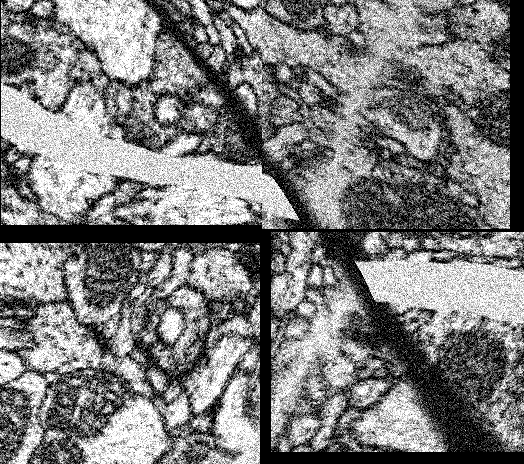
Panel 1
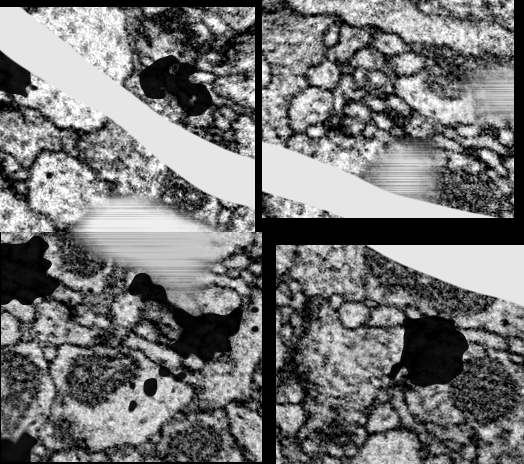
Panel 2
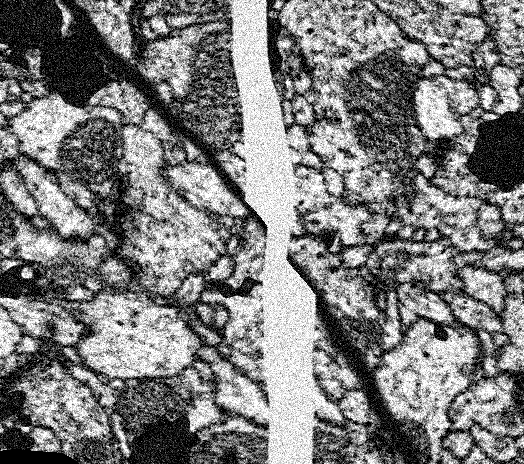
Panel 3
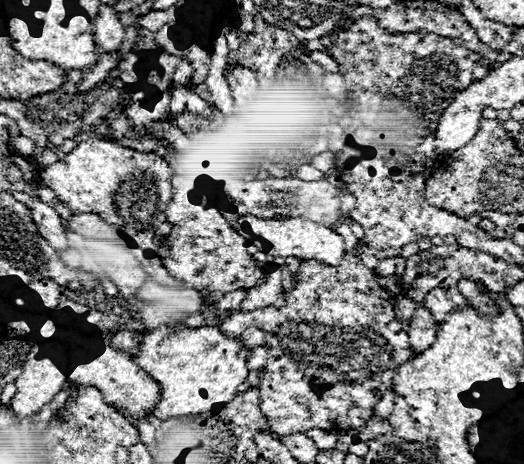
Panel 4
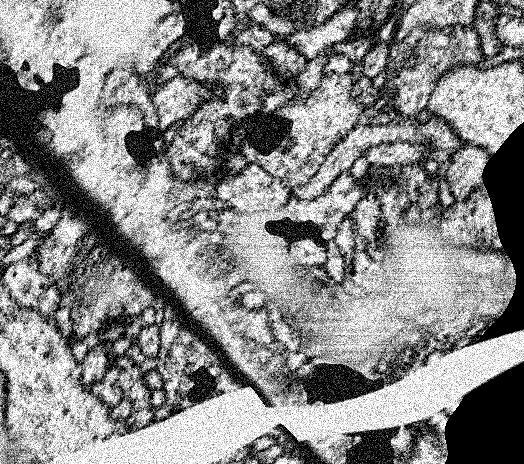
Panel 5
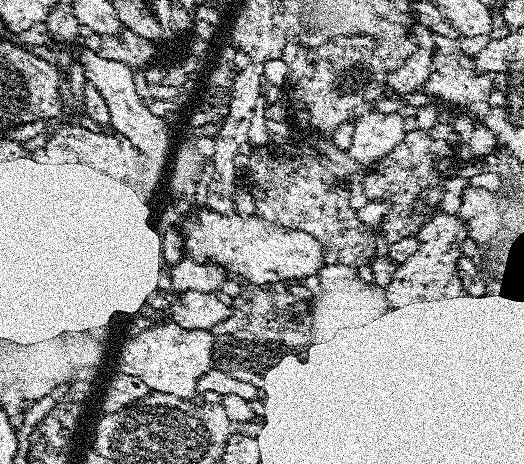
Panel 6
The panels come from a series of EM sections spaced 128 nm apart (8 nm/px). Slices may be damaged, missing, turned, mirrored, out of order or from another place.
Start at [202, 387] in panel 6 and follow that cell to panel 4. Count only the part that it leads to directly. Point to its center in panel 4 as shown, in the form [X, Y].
[257, 362]

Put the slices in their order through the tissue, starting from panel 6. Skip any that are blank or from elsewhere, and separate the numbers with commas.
6, 5, 4, 3, 2, 1

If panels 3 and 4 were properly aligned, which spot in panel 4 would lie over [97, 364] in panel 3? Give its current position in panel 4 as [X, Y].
[132, 412]

